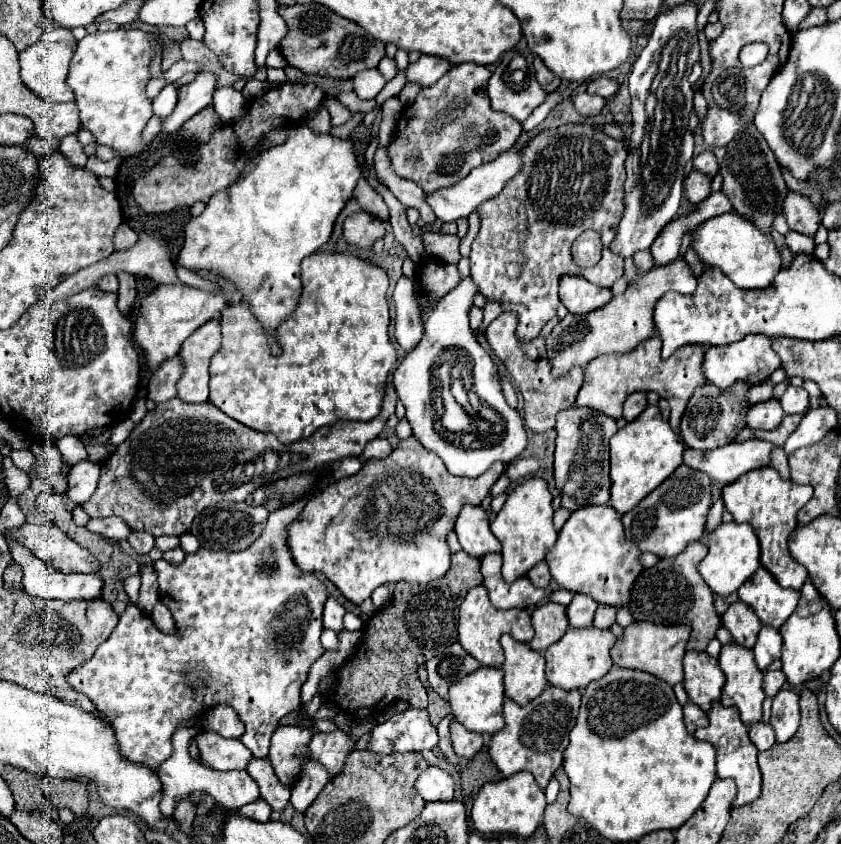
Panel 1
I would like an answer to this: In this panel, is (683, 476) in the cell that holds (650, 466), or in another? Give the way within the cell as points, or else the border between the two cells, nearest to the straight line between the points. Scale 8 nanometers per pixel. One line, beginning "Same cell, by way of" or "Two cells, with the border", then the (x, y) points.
Two cells, with the border (622, 515), (636, 508), (637, 504), (640, 504), (641, 500), (645, 499), (645, 496), (656, 490), (683, 463)

